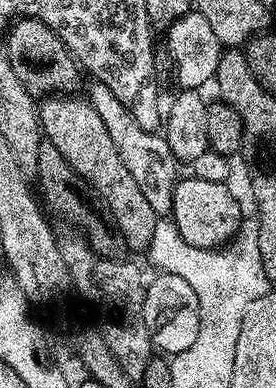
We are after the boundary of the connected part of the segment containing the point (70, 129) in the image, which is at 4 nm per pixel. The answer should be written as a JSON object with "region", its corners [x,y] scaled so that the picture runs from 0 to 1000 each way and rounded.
{"region":[[[203,240],[138,268],[152,356],[207,381],[315,482],[344,482],[348,497],[388,531],[384,552],[399,572],[424,588],[428,603],[446,608],[464,639],[478,649],[529,649],[569,562],[554,528],[525,518],[496,466],[482,466],[467,436],[453,436],[453,415],[438,415],[330,258],[312,250],[283,255],[286,250],[272,240]]]}

